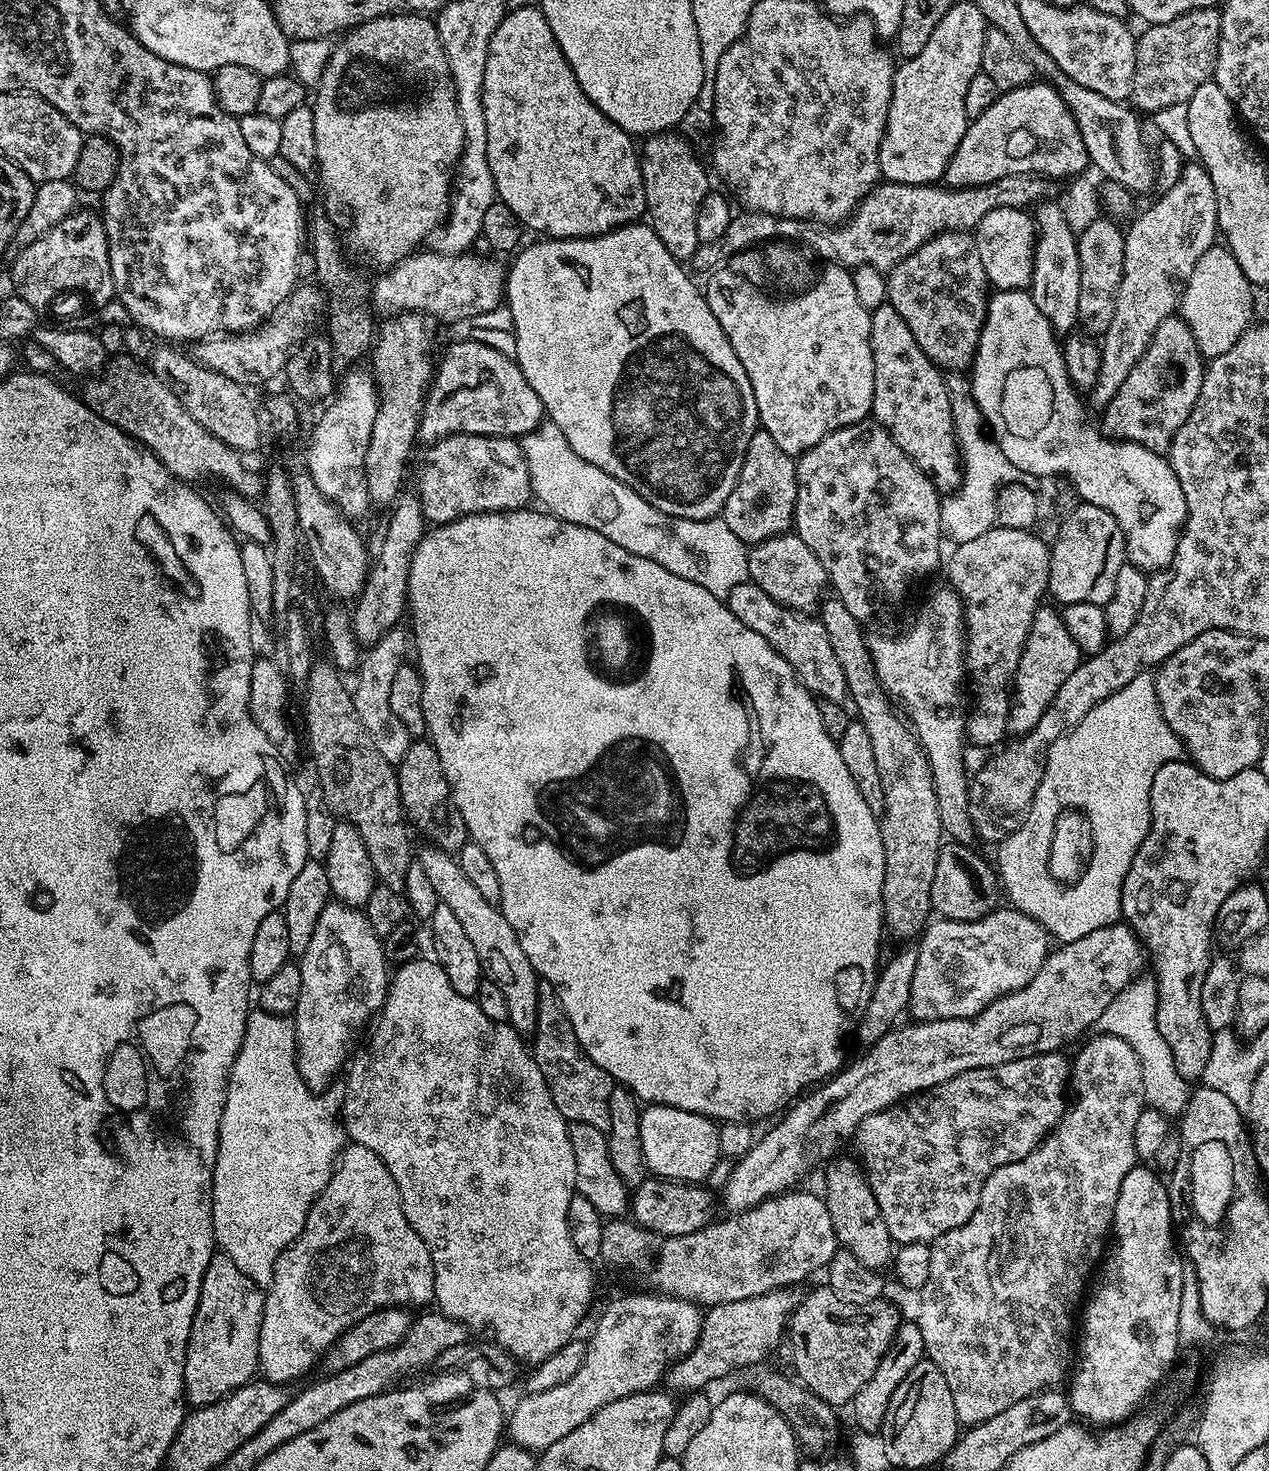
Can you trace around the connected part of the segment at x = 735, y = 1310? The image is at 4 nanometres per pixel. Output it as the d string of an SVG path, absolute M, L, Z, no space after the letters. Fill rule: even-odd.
M780 1289L767 1292L758 1298L711 1305L703 1315L704 1320L703 1326L700 1328L699 1342L687 1355L669 1365L669 1369L665 1373L665 1385L671 1391L684 1390L684 1393L692 1394L707 1389L704 1387L718 1378L724 1377L734 1368L742 1368L762 1361L779 1344L783 1334L785 1337L791 1315L798 1303L798 1296L795 1296L794 1293L793 1289Z

